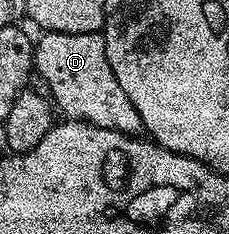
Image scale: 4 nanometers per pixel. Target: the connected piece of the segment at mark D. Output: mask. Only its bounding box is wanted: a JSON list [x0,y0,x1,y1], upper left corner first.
[33,32,144,136]

